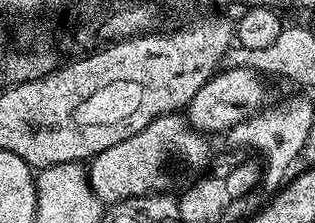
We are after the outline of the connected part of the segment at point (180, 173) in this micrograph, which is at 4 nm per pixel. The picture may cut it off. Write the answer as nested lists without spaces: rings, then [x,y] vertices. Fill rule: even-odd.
[[[177,112],[164,114],[143,132],[94,156],[87,166],[89,186],[105,204],[176,191],[176,186],[184,187],[206,173],[209,142],[205,134],[190,126],[188,117]]]

